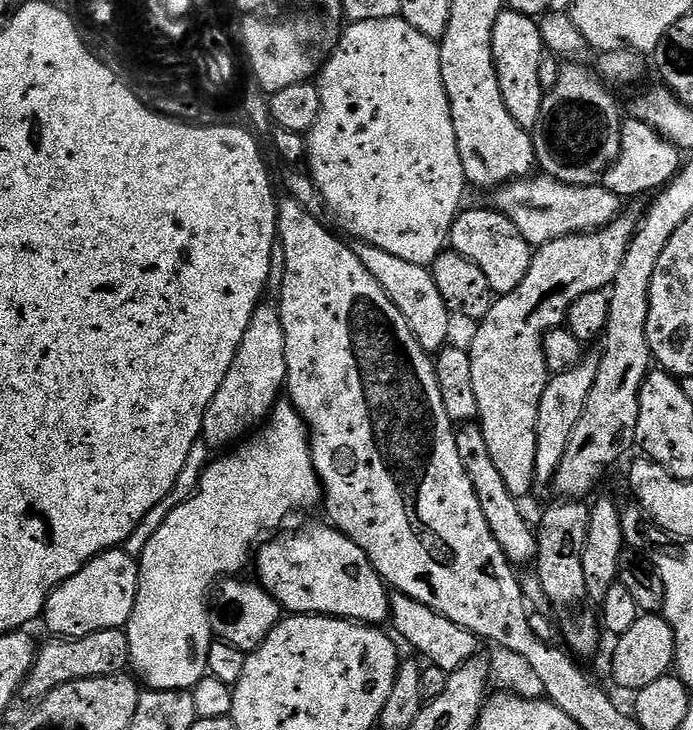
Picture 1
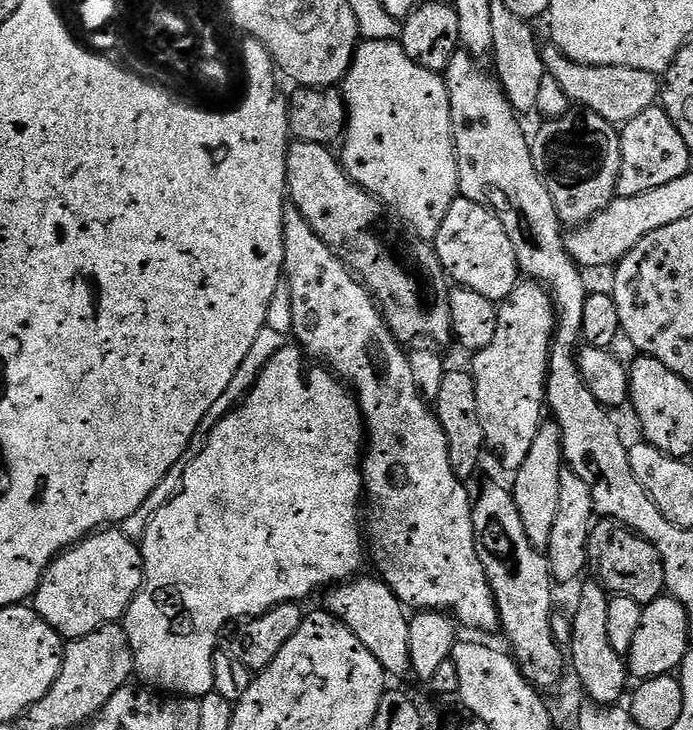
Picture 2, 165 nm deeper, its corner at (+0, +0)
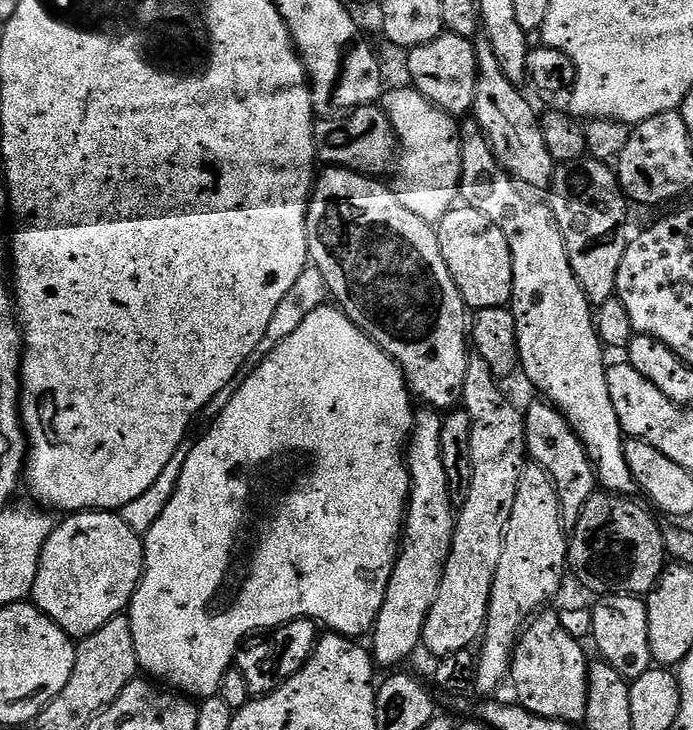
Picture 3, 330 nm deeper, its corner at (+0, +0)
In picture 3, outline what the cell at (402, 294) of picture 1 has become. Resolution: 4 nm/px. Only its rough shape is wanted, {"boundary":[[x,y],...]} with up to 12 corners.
{"boundary":[[415,413],[402,543],[370,633],[388,668],[421,647],[457,509],[441,413]]}

